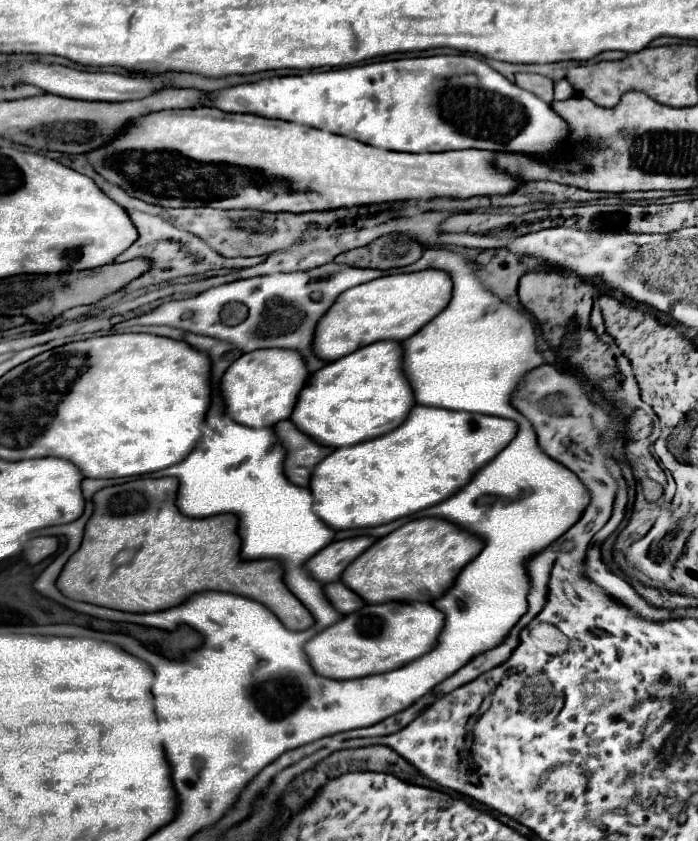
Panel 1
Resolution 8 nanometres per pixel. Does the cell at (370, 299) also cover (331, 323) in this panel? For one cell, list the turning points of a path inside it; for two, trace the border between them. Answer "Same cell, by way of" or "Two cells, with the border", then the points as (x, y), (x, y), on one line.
Same cell, by way of (348, 297)

